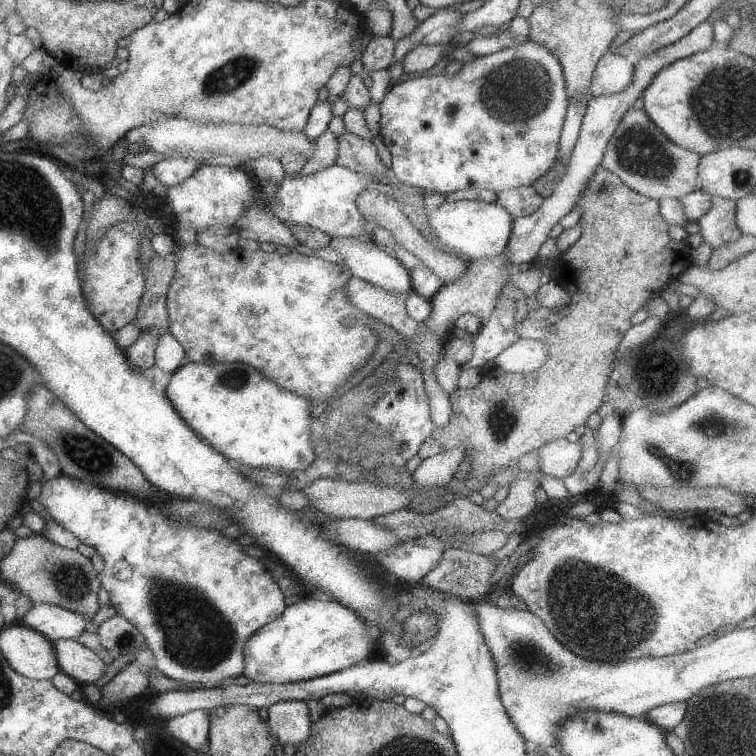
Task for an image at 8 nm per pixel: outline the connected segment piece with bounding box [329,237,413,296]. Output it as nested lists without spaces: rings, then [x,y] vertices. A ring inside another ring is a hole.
[[[332,237],[329,247],[332,250],[340,250],[340,248],[349,250],[349,256],[344,258],[343,264],[351,270],[351,274],[354,277],[366,280],[372,286],[382,288],[382,290],[386,290],[390,294],[404,296],[404,294],[409,295],[413,291],[409,270],[404,268],[404,265],[395,256],[392,257],[384,250],[380,250],[374,240],[364,244],[364,242],[358,242],[358,240],[353,241],[348,238]]]

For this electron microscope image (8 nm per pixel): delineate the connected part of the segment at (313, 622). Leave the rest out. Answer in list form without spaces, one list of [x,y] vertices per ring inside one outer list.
[[[307,595],[300,602],[288,605],[284,612],[259,628],[244,644],[244,676],[254,683],[293,683],[328,676],[335,672],[356,666],[362,660],[370,659],[375,646],[380,642],[374,628],[360,618],[354,610],[324,596]]]

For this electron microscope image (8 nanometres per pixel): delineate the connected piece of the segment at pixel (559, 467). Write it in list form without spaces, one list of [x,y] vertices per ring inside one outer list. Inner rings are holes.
[[[553,440],[548,444],[544,444],[542,448],[538,449],[538,466],[542,468],[541,473],[550,474],[558,478],[570,476],[580,461],[582,456],[582,443],[581,440],[576,442],[566,442],[566,440]]]

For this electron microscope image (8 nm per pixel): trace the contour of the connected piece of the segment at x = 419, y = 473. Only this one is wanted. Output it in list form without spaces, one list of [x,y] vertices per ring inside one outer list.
[[[452,448],[452,450],[442,450],[434,456],[424,459],[414,470],[412,478],[414,482],[422,486],[443,487],[454,479],[454,474],[465,460],[464,448]]]

